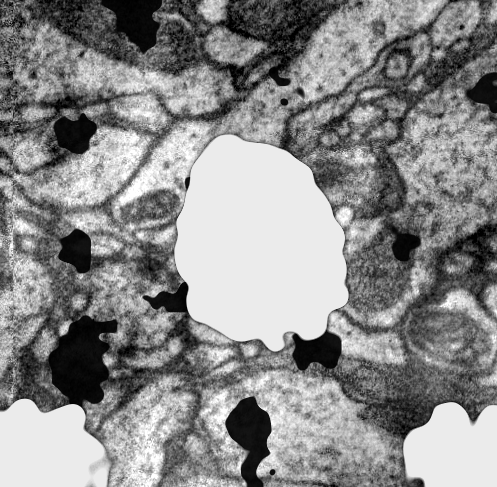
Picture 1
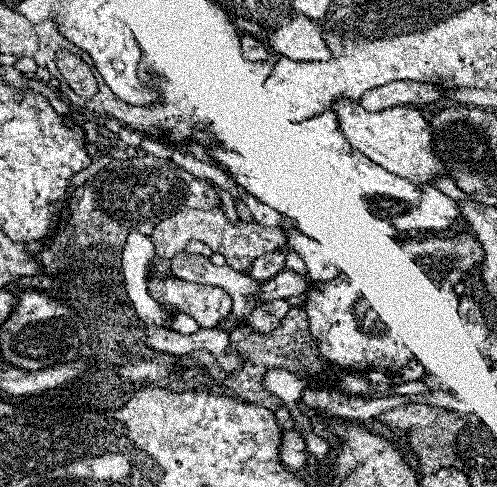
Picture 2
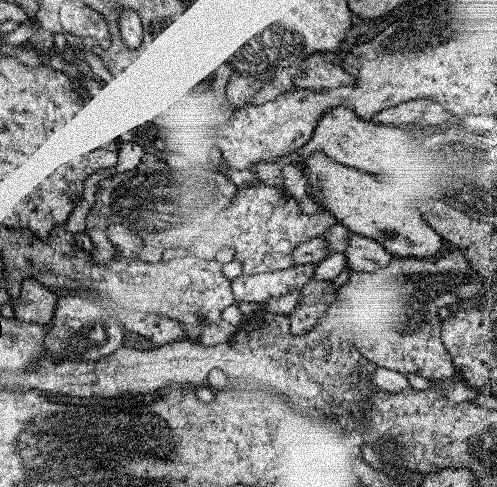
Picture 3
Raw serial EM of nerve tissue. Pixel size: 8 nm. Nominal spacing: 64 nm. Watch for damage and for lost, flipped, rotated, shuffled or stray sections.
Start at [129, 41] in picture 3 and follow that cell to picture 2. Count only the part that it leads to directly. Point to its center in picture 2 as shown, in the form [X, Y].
[93, 12]

